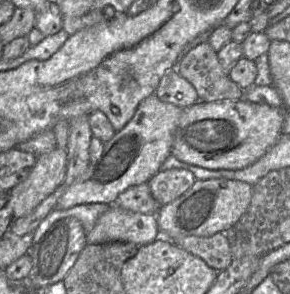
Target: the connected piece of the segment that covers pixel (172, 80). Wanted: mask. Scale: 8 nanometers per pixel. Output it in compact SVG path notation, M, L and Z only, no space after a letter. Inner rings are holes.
M176 68L165 72L154 93L161 101L181 108L189 107L199 100L196 89Z

